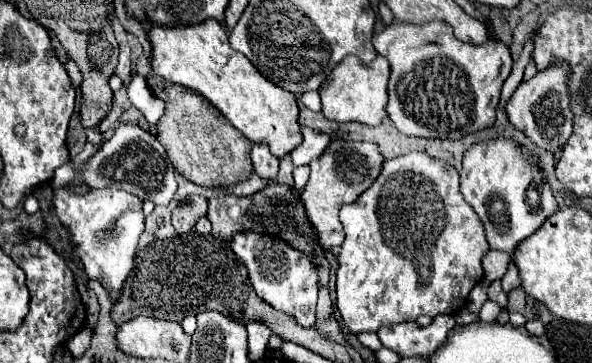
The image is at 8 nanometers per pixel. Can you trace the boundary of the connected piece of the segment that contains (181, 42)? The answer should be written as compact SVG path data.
M205 20L197 26L153 26L149 30L149 40L153 44L153 70L165 80L205 96L239 132L243 132L245 138L267 144L275 158L283 158L301 144L303 136L301 126L297 124L297 98L265 80L265 76L261 76L241 52L235 52L229 46L223 24L217 20Z

